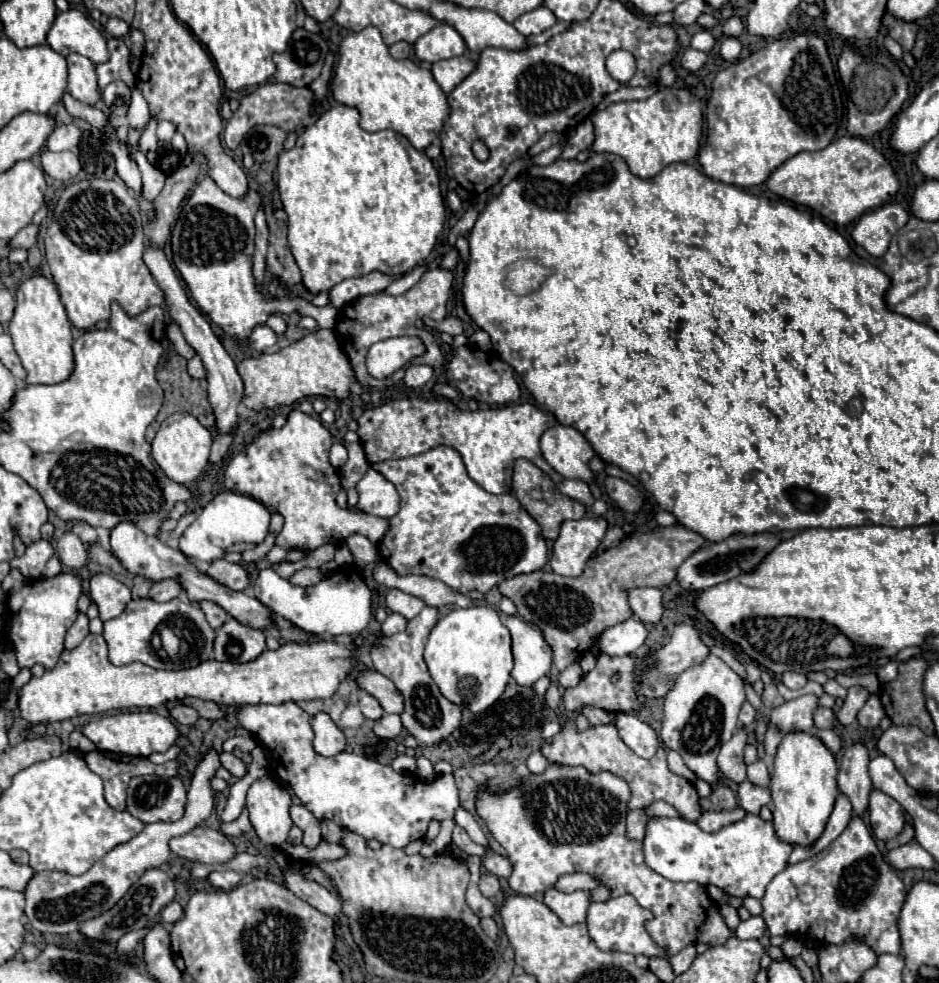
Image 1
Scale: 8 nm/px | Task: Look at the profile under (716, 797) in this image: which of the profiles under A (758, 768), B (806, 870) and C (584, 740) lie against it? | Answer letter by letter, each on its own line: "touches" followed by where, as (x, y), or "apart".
A: apart
B: apart
C: touches (699, 805)

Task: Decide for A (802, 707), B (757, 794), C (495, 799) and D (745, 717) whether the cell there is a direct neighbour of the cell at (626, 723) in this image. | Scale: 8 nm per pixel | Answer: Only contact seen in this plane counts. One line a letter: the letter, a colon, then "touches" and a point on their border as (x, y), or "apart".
A: apart
B: apart
C: apart
D: apart

